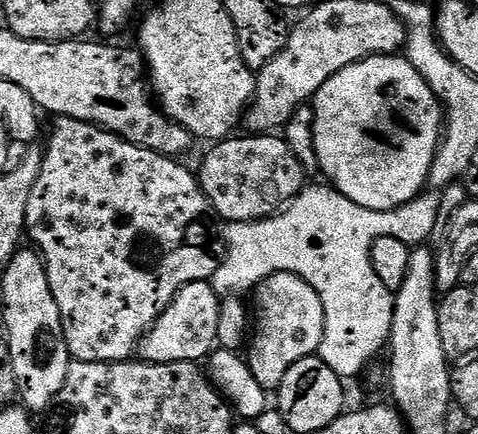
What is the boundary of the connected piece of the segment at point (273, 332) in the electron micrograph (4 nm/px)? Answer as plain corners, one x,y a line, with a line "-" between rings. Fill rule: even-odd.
273,274
265,278
256,290
257,314
255,310
247,361
255,380
266,391
273,392
280,387
283,376
287,376
295,363
312,358
320,351
325,331
323,300
319,300
319,292
315,292
311,284
294,274

